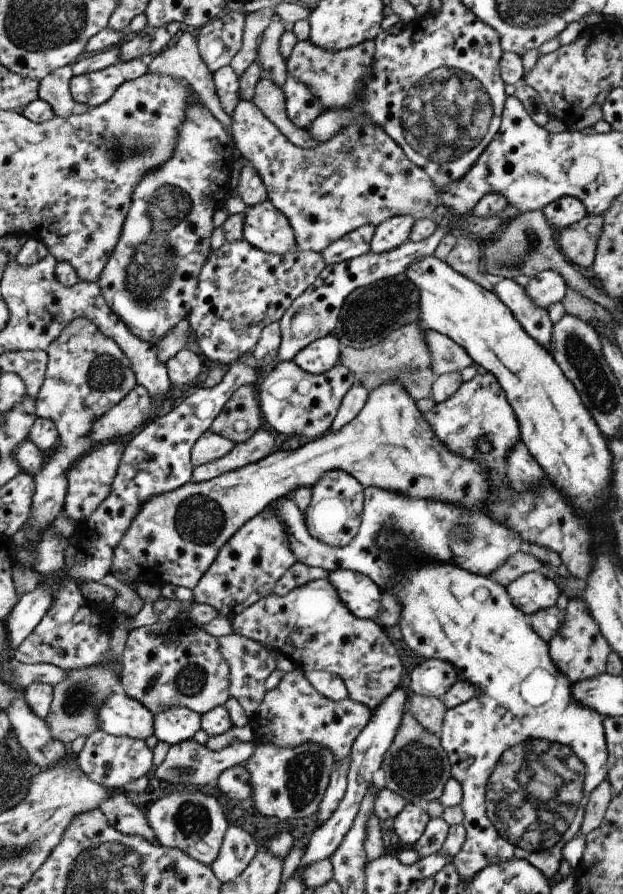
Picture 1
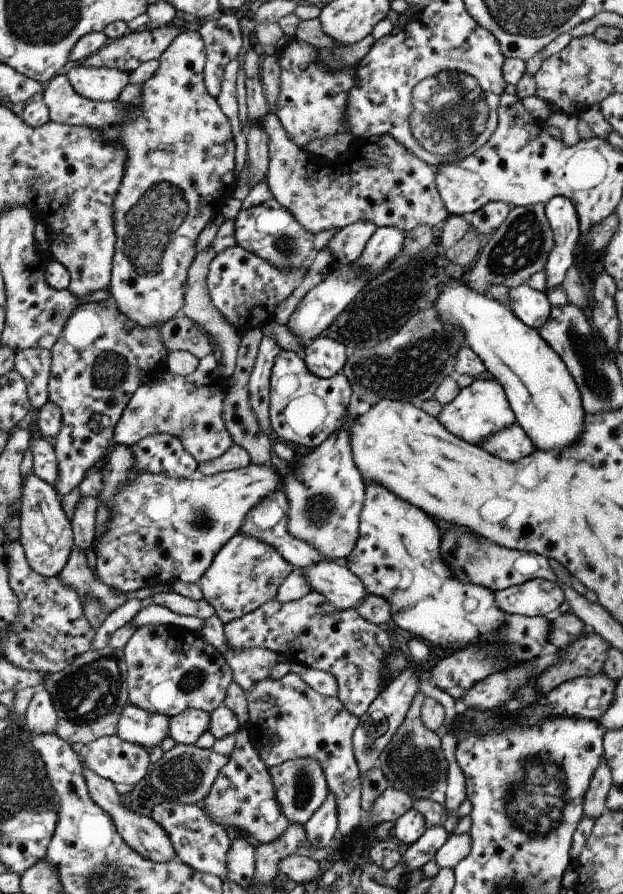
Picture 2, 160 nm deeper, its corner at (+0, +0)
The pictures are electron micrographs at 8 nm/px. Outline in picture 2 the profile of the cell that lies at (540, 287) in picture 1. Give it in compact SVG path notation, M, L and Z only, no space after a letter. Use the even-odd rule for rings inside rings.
M555 196L549 202L544 204L544 216L549 224L553 236L553 248L549 252L547 262L543 266L543 274L545 274L545 290L553 290L559 288L565 272L573 265L573 256L576 245L579 244L579 226L578 217L573 204L563 196Z

